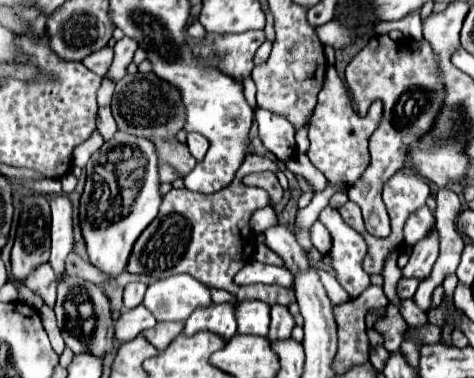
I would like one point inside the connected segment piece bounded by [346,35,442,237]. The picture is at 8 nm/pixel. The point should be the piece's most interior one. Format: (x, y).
(388, 70)

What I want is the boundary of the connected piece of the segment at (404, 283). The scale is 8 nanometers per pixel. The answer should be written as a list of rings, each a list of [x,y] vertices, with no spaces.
[[[400,279],[400,283],[398,283],[398,295],[402,299],[414,297],[416,289],[418,289],[418,283],[414,283],[414,279]]]

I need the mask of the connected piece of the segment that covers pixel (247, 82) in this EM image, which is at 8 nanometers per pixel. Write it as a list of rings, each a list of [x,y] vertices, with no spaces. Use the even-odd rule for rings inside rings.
[[[251,76],[245,77],[243,79],[243,86],[244,86],[244,95],[246,97],[246,100],[250,104],[250,106],[256,110],[257,105],[256,105],[256,86],[251,78]]]

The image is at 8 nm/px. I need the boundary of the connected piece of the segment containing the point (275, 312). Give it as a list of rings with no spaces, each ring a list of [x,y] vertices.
[[[274,305],[272,311],[270,311],[270,333],[268,333],[268,339],[270,341],[286,341],[290,339],[290,333],[294,329],[294,317],[292,313],[288,311],[288,307],[278,307]]]

